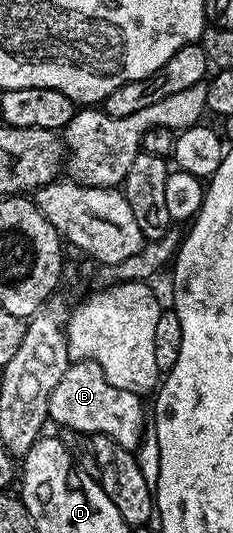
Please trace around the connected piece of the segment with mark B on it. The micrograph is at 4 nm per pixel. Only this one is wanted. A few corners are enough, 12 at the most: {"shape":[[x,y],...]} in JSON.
{"shape":[[92,360],[69,363],[48,418],[136,450],[141,397]]}

